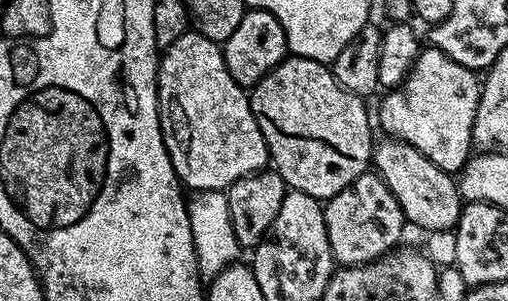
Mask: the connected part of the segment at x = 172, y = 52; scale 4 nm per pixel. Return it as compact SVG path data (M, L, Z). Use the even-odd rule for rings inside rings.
M189 29L175 44L164 47L157 64L157 111L161 117L161 135L177 177L190 191L228 191L235 180L256 174L270 165L269 149L251 112L246 87L237 83L225 63L225 51L216 42Z

